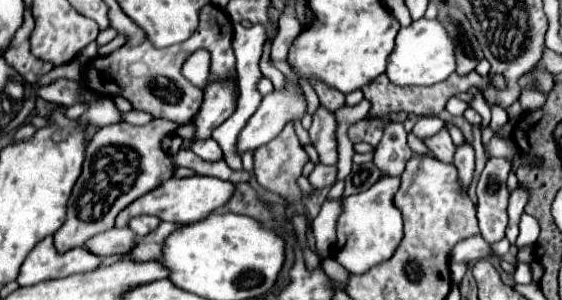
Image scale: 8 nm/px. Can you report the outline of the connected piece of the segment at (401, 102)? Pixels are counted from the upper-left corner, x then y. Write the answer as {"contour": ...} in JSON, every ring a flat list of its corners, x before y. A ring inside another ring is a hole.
{"contour":[[476,72,468,74,468,76,458,76,458,74,452,74,448,80,440,82,440,84,432,84,432,86,396,86,388,80,388,76,380,74,376,80,372,80,372,84,366,84,362,88,364,92,364,98,372,104,370,112,368,112,368,118,386,118,394,112,406,112,406,114,418,114,418,116,436,116,444,110,446,102,450,96,456,96,460,92,466,92,470,88,480,88,484,90,490,82,494,82,498,88,504,88,504,80,500,76,496,76,494,80,488,76,488,78,482,78,478,76]]}

